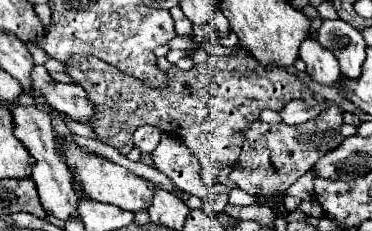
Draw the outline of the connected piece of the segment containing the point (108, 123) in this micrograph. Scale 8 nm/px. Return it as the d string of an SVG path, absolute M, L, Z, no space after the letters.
M234 48L226 56L210 56L204 64L194 66L192 70L186 70L186 72L178 70L166 58L158 58L156 66L168 72L168 76L172 76L172 84L168 92L156 92L152 88L144 88L144 84L140 84L138 80L132 80L130 76L116 72L116 68L112 68L110 64L104 64L102 60L96 60L94 56L72 56L68 62L64 62L64 66L66 66L66 74L86 90L88 100L96 108L92 130L100 142L110 144L120 154L128 154L132 150L132 134L140 126L148 124L148 126L156 126L158 130L166 134L176 134L198 158L200 178L208 188L220 182L218 174L222 168L228 168L238 160L240 148L244 142L242 128L248 128L254 120L258 120L262 110L268 108L268 110L280 112L292 98L302 98L302 94L308 92L308 86L298 76L290 74L286 68L280 70L276 66L262 66L248 52L244 52L244 48Z

